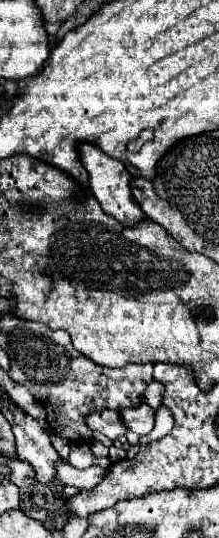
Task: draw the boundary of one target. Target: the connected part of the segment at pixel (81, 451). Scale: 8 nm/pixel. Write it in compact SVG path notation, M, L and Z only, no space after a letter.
M84 441L84 443L72 443L72 447L70 447L70 463L76 465L76 467L90 467L90 465L100 465L104 469L112 467L110 457L98 457L98 455L94 455L88 441Z

